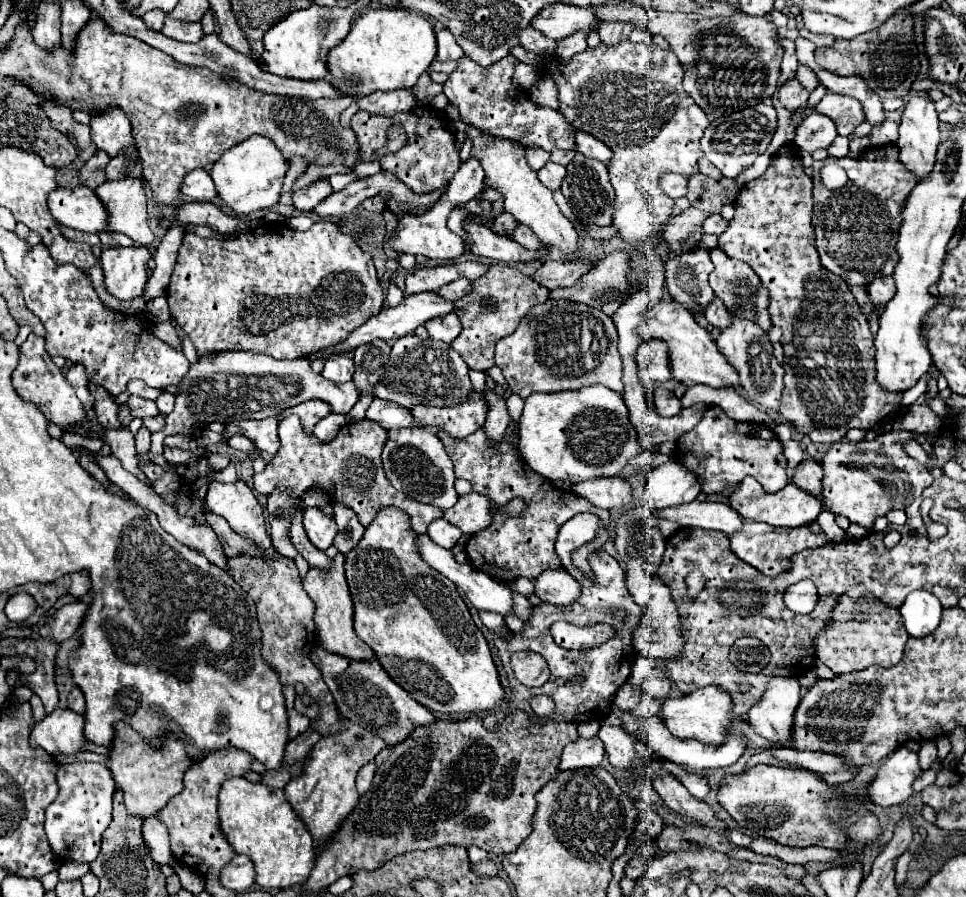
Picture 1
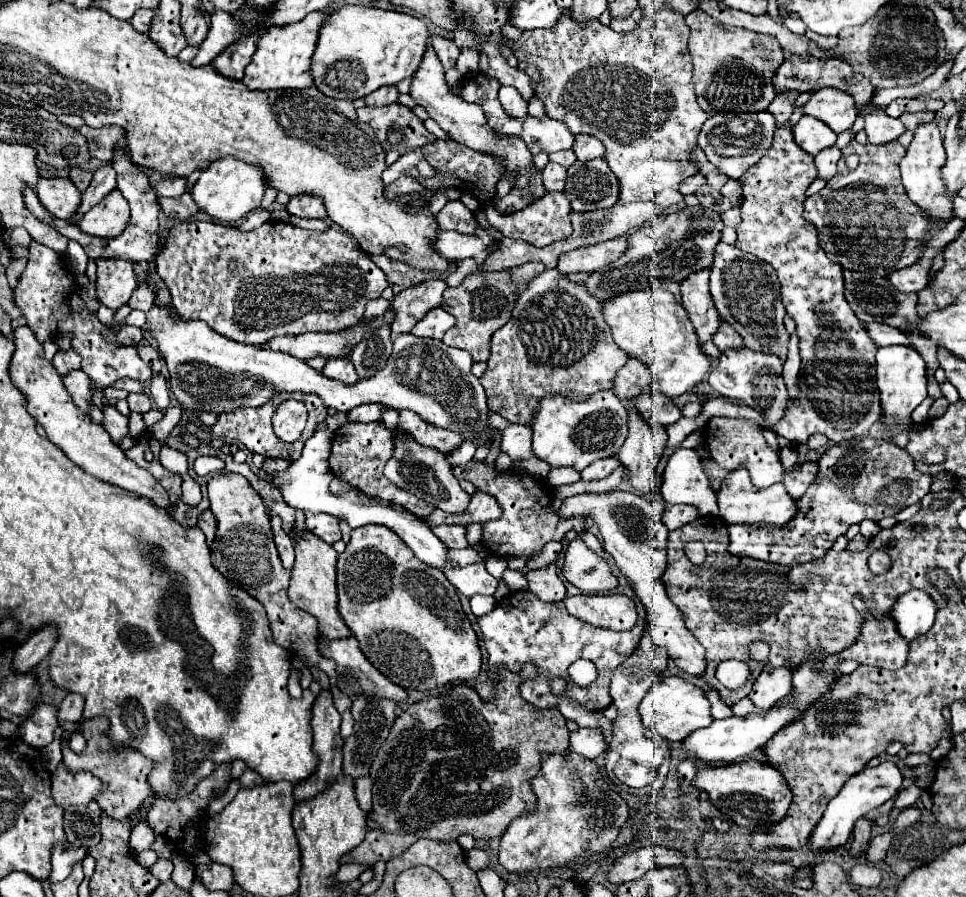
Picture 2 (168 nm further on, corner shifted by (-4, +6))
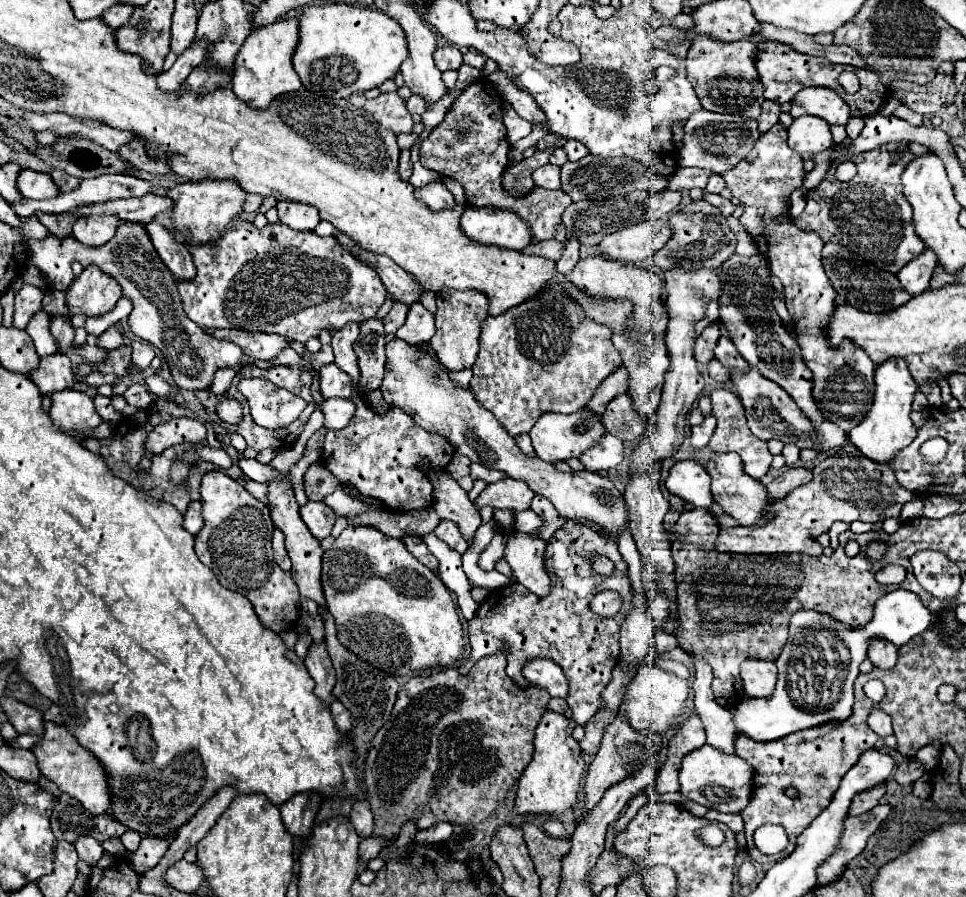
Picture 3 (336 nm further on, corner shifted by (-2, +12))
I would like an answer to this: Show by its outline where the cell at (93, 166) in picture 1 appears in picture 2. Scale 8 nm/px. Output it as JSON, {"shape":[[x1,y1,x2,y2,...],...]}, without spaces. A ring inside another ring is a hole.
{"shape":[[72,168,70,174,68,174,68,178,74,182,74,186,80,192,84,192,88,188,88,184,92,182,92,172,90,170,82,170,82,168]]}

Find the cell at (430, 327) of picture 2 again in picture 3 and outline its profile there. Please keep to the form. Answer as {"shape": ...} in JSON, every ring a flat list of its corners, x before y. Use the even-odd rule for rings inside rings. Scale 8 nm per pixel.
{"shape":[[414,302,410,306,404,326,396,332,396,338,406,340,408,344,420,344,420,342,430,342,434,332,436,332,434,314,428,308,424,308,422,302]]}

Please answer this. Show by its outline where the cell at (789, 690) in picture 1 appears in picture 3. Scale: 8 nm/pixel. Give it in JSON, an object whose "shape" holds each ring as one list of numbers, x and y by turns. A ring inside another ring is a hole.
{"shape":[[746,660,740,666,740,676,744,682,744,692,754,698,766,698,774,692,778,668,776,662,760,662,760,660]]}

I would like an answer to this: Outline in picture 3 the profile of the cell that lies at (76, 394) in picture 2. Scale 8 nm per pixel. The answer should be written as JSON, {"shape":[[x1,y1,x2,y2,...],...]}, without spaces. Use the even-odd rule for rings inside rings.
{"shape":[[52,354,44,356,40,360,40,366,36,372,32,372,32,382,40,388,42,394,50,394,56,390,68,390,74,384,74,372,72,372,72,362,66,354]]}

